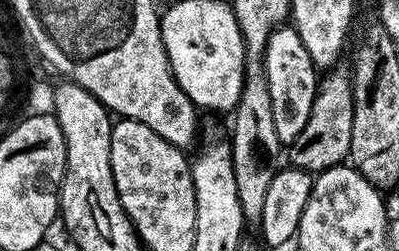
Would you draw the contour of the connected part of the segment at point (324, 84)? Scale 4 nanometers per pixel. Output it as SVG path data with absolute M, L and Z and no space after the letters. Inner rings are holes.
M334 66L320 80L307 126L287 149L287 161L292 168L318 173L342 164L348 158L351 128L354 127L354 97L350 68L343 66Z

